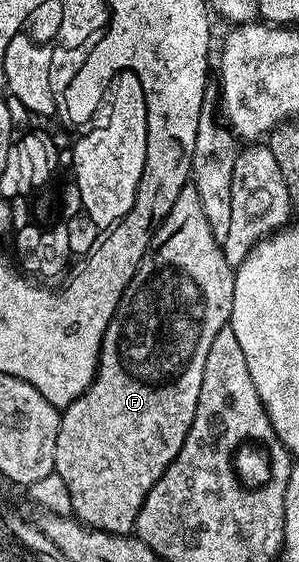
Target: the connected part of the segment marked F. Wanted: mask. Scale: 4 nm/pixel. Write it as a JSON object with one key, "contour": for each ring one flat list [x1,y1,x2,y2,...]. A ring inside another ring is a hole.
{"contour":[[189,183,182,187,174,207,162,219,162,223,152,234,148,249,144,252,144,258,136,268,136,274,130,279,110,323,106,327,104,342,100,345,100,361,96,364,96,378,92,386,86,390,74,403,70,403,67,409,60,414,60,426,58,427,58,443,54,447,54,472,60,476,62,483,66,483,66,491,70,491,70,503,72,504,71,516,75,517,82,525,88,525,92,529,101,529,107,533,131,534,136,528,136,516,154,483,170,467,170,463,178,455,186,435,190,431,190,423,194,423,194,411,198,407,198,391,202,391,202,370,206,368,206,355,210,346,214,343,214,335,222,331,232,319,234,307,234,272,233,262,228,262,226,254,220,250,218,234,210,227,206,219,206,211,202,211,202,203,198,203,198,191]]}

